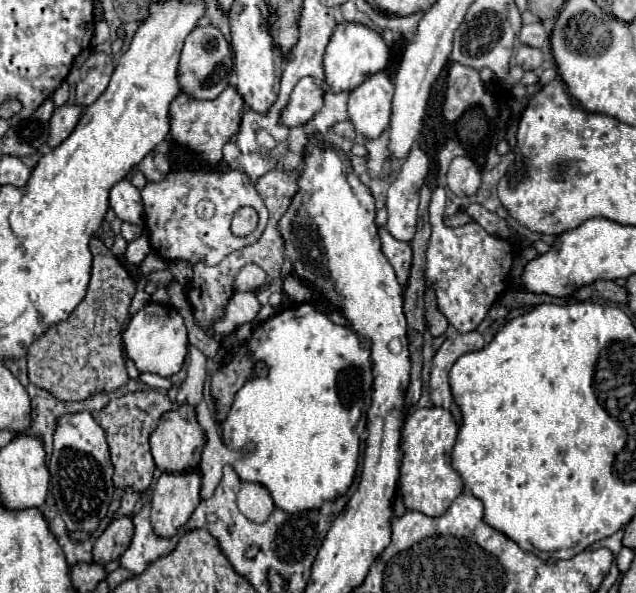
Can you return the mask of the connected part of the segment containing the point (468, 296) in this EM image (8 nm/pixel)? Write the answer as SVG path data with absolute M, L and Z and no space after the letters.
M437 187L429 205L431 239L427 245L425 279L437 295L437 305L457 331L475 331L497 297L505 291L505 277L513 265L513 249L507 240L485 233L475 221L458 228L445 227L446 190Z

